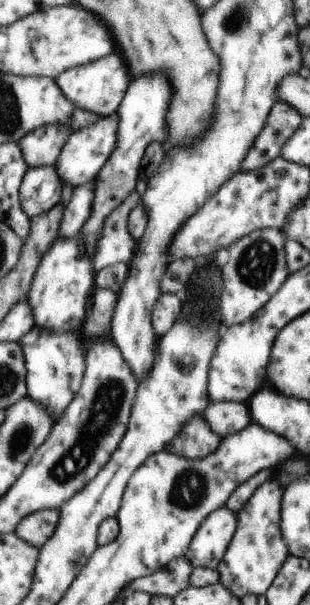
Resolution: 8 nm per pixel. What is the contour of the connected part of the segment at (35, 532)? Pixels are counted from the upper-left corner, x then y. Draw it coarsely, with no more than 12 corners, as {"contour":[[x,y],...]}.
{"contour":[[55,509],[34,512],[16,527],[16,535],[41,548],[59,526]]}

